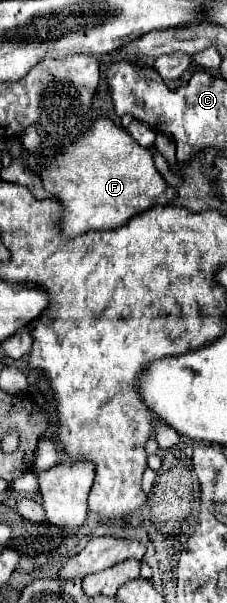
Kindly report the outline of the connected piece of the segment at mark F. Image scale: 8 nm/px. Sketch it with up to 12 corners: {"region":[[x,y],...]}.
{"region":[[91,119],[37,161],[61,235],[175,201],[141,147]]}

